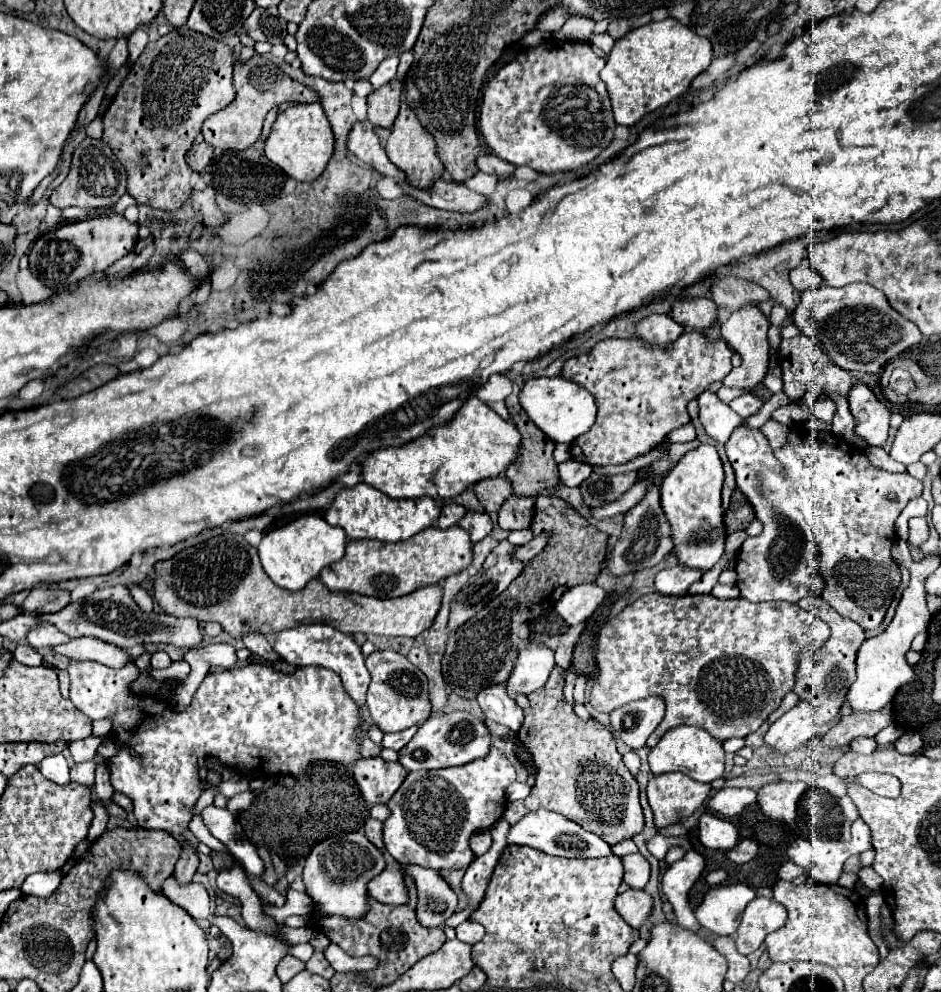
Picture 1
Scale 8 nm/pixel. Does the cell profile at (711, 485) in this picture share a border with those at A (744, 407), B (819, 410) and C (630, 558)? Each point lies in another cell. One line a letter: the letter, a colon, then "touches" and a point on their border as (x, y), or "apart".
A: apart
B: apart
C: touches (663, 514)

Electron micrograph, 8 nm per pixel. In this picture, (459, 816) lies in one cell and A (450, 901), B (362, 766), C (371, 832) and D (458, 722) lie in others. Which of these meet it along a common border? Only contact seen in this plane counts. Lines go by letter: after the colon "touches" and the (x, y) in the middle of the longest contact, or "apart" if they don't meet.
A: touches (421, 866)
B: touches (398, 788)
C: touches (382, 836)
D: touches (452, 767)

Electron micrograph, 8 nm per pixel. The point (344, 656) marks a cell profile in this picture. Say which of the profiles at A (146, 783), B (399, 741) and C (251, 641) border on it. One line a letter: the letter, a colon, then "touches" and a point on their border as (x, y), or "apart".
A: touches (340, 681)
B: apart
C: touches (276, 652)

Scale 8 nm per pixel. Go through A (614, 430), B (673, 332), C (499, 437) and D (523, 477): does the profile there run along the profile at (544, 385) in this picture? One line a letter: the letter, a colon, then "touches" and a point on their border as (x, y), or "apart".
A: touches (594, 401)
B: apart
C: apart
D: touches (531, 419)

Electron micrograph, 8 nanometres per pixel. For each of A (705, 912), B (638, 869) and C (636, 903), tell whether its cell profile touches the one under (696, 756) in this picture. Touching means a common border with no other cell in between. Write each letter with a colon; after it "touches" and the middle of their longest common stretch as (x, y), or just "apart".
A: apart
B: apart
C: apart

